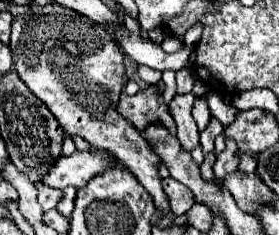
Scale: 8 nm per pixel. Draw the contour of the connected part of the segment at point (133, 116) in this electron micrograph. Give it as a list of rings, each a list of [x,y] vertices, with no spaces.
[[[152,85],[148,89],[138,91],[134,97],[122,95],[118,101],[118,109],[116,109],[126,121],[130,121],[140,133],[144,133],[144,129],[154,123],[156,119],[160,119],[170,131],[172,135],[176,133],[176,123],[172,121],[172,117],[166,111],[166,105],[162,101],[162,95],[158,95],[158,89]]]

